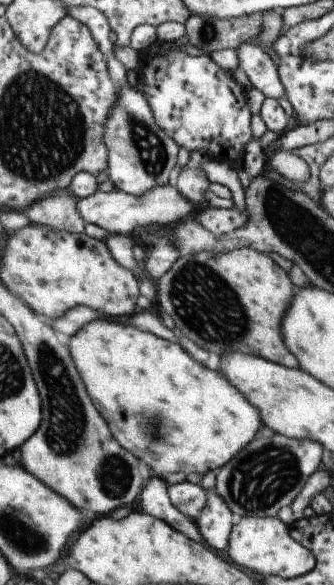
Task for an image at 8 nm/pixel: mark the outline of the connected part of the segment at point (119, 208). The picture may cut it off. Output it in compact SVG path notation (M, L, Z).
M168 182L151 187L149 192L144 192L139 196L133 196L118 189L112 189L110 192L96 190L88 197L76 199L76 207L79 216L85 219L85 223L93 223L102 227L108 235L120 234L123 236L129 236L134 227L182 222L192 209L197 209L196 204L182 197L180 192Z

